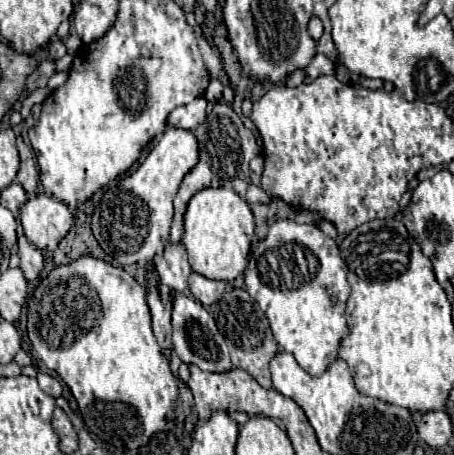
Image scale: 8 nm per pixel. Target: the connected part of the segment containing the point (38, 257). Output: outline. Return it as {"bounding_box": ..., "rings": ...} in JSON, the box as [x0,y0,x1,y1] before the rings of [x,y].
{"bounding_box":[18,233,44,281],"rings":[[[18,233],[18,255],[20,255],[20,269],[24,271],[28,281],[36,281],[44,269],[44,255],[40,249],[28,243],[24,233]]]}

